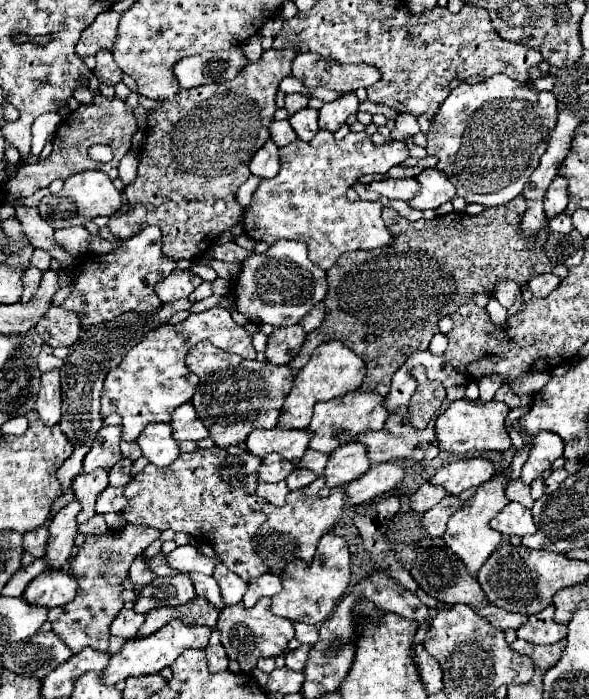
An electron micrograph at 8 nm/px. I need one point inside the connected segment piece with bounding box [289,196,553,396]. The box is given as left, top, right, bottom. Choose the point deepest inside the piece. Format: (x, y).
(384, 304)

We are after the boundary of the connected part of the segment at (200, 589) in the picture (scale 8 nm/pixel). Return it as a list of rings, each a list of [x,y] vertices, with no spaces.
[[[189,572],[189,576],[191,576],[191,582],[193,582],[197,596],[203,596],[211,604],[215,604],[217,608],[223,608],[221,592],[219,592],[219,586],[217,586],[213,576],[205,576],[205,574],[199,574],[199,572]]]

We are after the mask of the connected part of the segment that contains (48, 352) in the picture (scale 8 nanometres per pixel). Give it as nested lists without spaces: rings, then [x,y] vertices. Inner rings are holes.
[[[43,344],[41,354],[39,354],[39,370],[41,372],[49,372],[53,368],[59,368],[61,364],[63,364],[63,360],[59,360],[59,358],[53,356],[53,348],[49,344]]]

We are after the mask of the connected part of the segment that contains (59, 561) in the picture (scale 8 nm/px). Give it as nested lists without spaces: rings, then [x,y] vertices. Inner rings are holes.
[[[73,500],[51,520],[47,552],[43,556],[49,564],[49,570],[61,570],[67,558],[71,556],[73,540],[77,536],[77,522],[75,522],[77,514],[79,514],[79,502]]]

